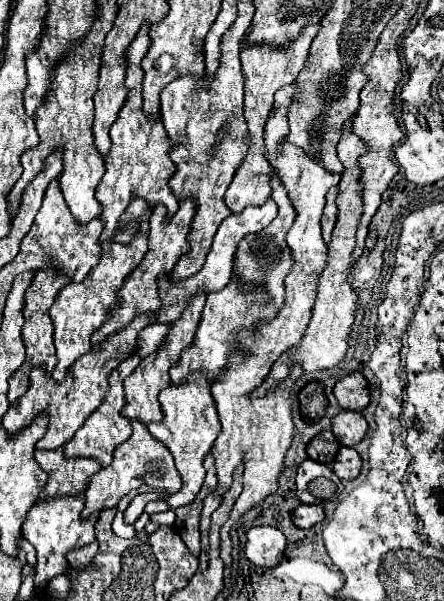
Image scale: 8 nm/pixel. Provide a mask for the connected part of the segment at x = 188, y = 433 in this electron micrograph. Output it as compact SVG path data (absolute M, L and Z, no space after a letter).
M192 371L188 375L188 379L180 385L164 387L158 395L158 401L160 401L160 409L162 409L162 421L148 423L148 429L160 443L164 443L170 449L170 453L176 461L176 469L182 475L182 489L174 495L176 497L174 503L176 503L176 507L180 507L180 505L192 503L194 495L202 487L202 479L206 475L202 461L220 431L220 421L218 421L218 413L216 413L216 403L210 395L208 377L200 371Z

